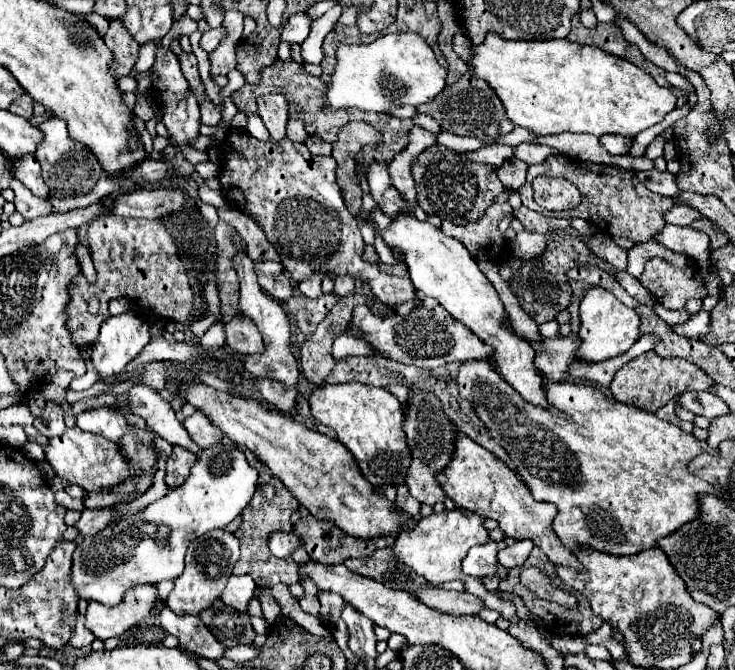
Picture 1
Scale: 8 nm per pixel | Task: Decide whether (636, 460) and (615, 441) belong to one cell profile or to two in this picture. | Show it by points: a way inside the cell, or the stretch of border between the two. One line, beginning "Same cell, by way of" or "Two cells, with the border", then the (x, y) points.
Same cell, by way of (625, 451)

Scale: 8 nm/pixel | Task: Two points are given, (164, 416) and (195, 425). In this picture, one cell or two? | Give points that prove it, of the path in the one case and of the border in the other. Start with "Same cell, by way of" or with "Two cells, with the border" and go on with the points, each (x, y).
Two cells, with the border (183, 422), (185, 431), (188, 432), (190, 438), (193, 440), (193, 443), (196, 443), (197, 447), (203, 449)

